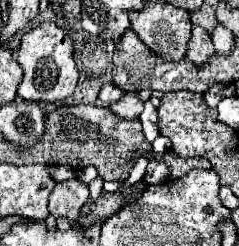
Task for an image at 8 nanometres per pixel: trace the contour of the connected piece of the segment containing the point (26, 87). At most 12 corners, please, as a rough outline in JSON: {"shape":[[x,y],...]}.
{"shape":[[56,23],[18,47],[18,95],[64,101],[78,83],[74,41]]}

